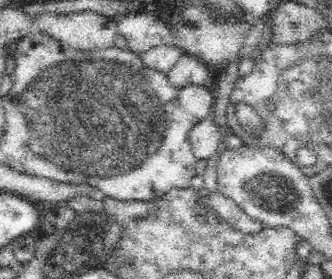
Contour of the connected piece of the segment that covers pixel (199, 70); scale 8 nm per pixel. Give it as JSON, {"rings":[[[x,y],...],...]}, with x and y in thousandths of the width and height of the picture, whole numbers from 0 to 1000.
{"rings":[[[548,197],[530,208],[503,269],[512,305],[548,319],[563,308],[630,301],[642,276],[633,240],[578,197]]]}

